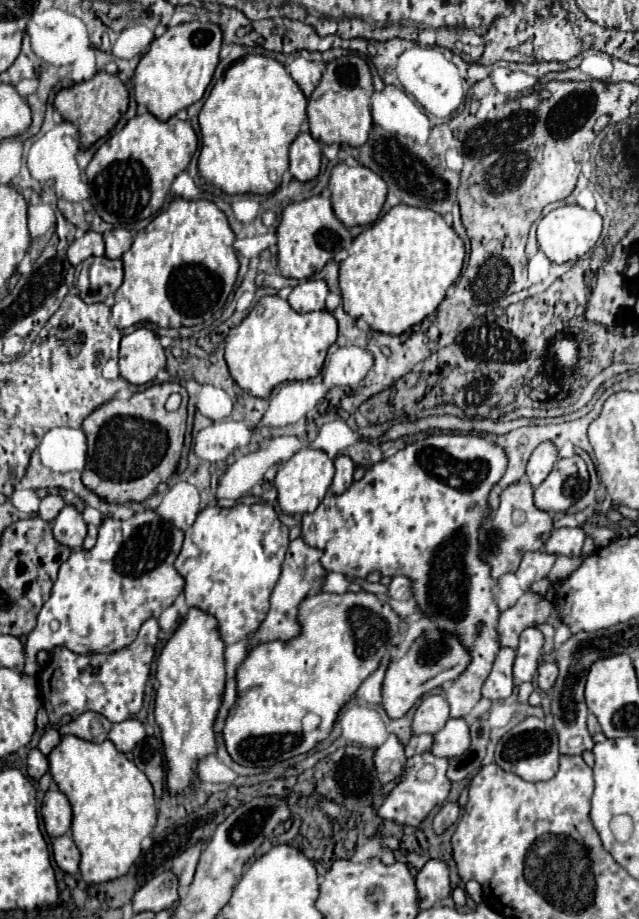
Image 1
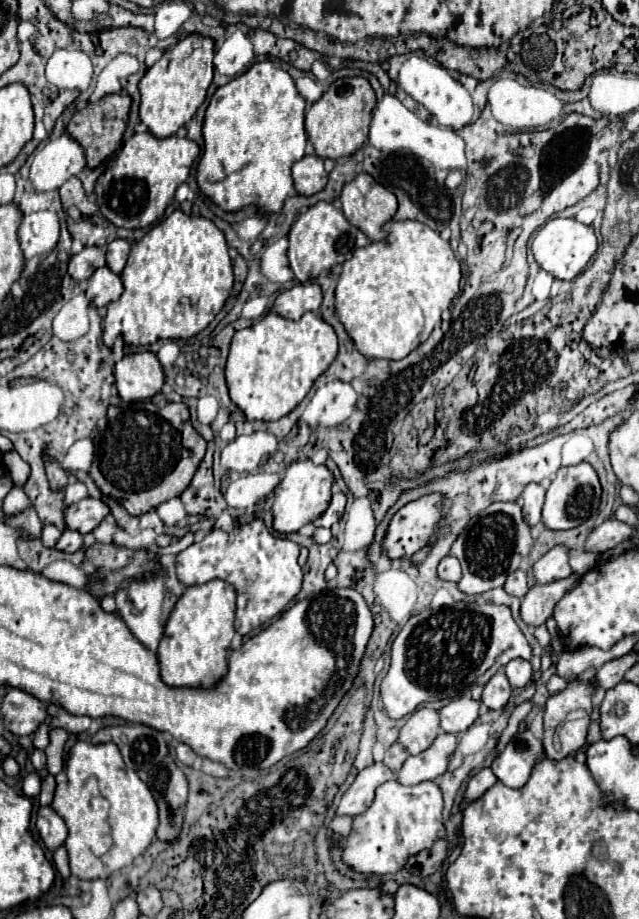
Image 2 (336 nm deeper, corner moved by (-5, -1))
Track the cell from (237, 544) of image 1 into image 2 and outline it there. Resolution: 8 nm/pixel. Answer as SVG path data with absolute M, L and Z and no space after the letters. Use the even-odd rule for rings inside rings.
M261 519L237 525L233 533L211 529L201 541L195 541L177 555L177 579L187 587L213 579L231 583L237 591L235 629L239 635L247 635L279 615L299 593L303 581L303 571L297 563L299 549L291 539L269 533Z

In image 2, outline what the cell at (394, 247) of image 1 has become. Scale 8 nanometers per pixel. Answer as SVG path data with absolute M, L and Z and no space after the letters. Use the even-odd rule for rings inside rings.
M387 221L383 229L387 233L383 241L357 249L357 253L343 263L341 279L335 289L335 309L361 355L397 361L417 349L441 321L441 313L459 293L461 263L457 261L449 241L443 241L437 231L429 229L429 225L421 221Z

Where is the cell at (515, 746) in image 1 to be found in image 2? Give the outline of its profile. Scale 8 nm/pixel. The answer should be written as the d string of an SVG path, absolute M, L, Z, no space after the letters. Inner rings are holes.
M529 729L517 733L505 747L505 751L491 763L493 773L507 787L523 787L537 761L545 757L545 747Z

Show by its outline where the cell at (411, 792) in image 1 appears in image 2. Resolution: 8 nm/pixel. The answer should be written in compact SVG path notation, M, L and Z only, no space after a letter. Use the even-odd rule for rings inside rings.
M397 779L383 783L375 791L373 805L353 819L351 833L341 845L343 861L359 873L387 875L399 871L409 855L415 855L445 837L441 811L443 793L435 781L423 781L411 787L401 785Z

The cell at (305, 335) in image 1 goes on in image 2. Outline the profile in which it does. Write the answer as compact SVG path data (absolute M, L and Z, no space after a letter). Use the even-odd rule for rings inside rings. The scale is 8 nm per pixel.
M269 311L259 323L247 329L239 329L233 335L227 367L225 367L229 395L233 403L245 413L247 421L255 421L255 419L277 421L303 401L313 381L331 365L335 355L337 355L337 333L329 323L323 321L323 317L319 317L317 313L305 313L299 321L291 321Z

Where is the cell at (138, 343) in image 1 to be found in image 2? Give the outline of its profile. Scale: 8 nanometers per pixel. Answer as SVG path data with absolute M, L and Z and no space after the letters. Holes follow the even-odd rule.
M151 351L129 353L115 365L115 385L119 389L119 397L129 401L149 399L161 391L165 375L159 359Z

